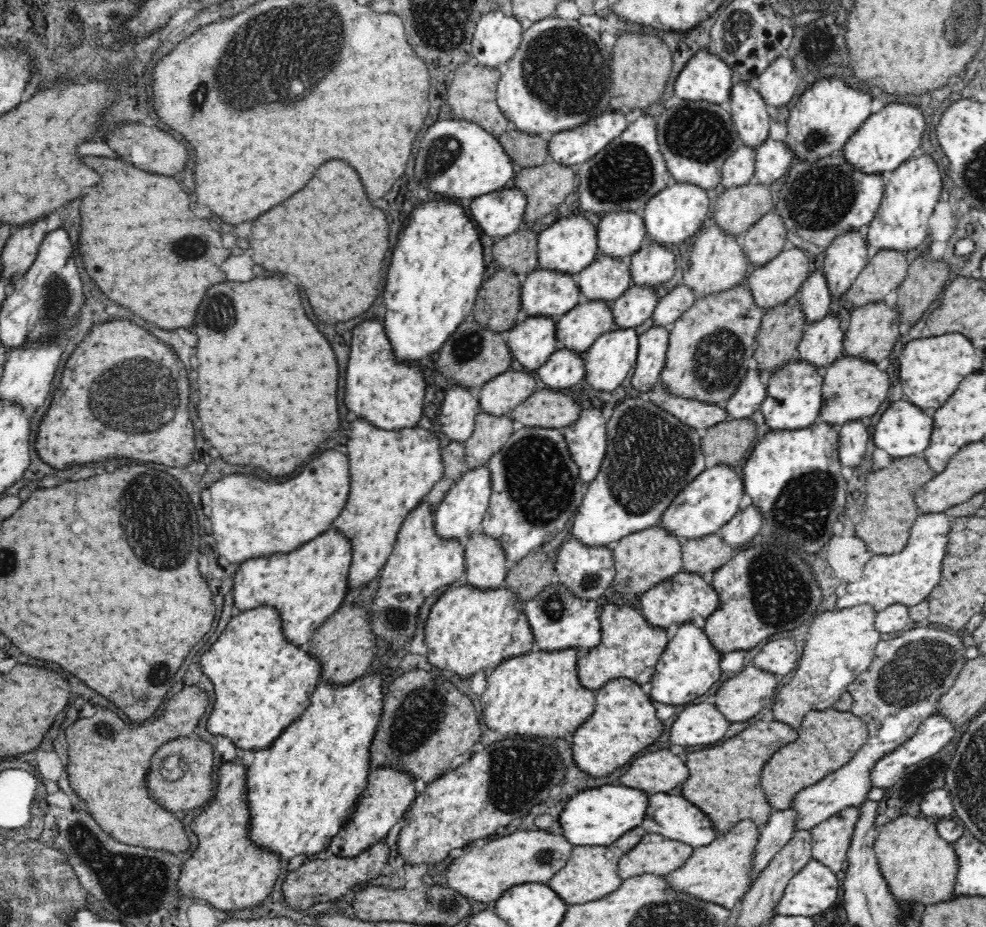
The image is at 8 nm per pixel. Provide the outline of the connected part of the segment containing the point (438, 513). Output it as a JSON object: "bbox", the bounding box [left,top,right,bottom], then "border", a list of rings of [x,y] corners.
{"bbox":[434,464,491,542],"border":[[[486,464],[474,470],[466,470],[454,486],[446,493],[444,500],[434,511],[434,531],[444,540],[456,539],[466,542],[472,534],[481,531],[491,497],[491,474]]]}

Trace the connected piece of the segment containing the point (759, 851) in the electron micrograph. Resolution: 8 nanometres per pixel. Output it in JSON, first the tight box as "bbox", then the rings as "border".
{"bbox":[750,809,796,886],"border":[[[788,809],[785,811],[772,811],[768,822],[764,824],[759,830],[758,834],[758,844],[756,844],[756,848],[754,848],[754,862],[752,862],[752,882],[750,882],[750,886],[753,885],[753,882],[756,880],[757,876],[762,872],[763,868],[768,866],[768,863],[786,846],[786,843],[790,838],[794,838],[794,834],[796,834],[796,811],[794,809]]]}

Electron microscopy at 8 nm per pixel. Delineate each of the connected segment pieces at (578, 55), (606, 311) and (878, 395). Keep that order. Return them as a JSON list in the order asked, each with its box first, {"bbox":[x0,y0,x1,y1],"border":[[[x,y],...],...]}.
[{"bbox":[497,16,613,137],"border":[[[557,16],[538,20],[523,32],[518,51],[507,62],[506,72],[501,75],[497,85],[498,107],[508,121],[516,124],[516,128],[526,134],[549,137],[564,130],[572,130],[612,109],[609,106],[613,98],[611,61],[612,54],[602,44],[600,34],[588,25],[584,26],[577,20],[564,20]]]},{"bbox":[558,300,616,352],"border":[[[588,300],[558,318],[558,347],[585,352],[598,336],[616,328],[610,304],[604,300]]]},{"bbox":[819,354,890,426],"border":[[[843,354],[823,371],[823,405],[819,420],[833,426],[842,426],[848,420],[868,418],[876,414],[882,402],[886,400],[890,385],[889,376],[884,371],[880,371],[874,362]]]}]

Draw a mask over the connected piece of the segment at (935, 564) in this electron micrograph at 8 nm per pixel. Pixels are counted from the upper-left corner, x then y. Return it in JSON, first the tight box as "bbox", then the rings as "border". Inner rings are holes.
{"bbox":[837,513,952,612],"border":[[[924,513],[918,517],[911,527],[906,547],[898,554],[874,555],[864,565],[859,582],[848,583],[846,594],[837,598],[838,610],[858,605],[872,605],[878,612],[893,604],[911,607],[927,600],[930,592],[940,582],[951,522],[952,519],[945,513]]]}

